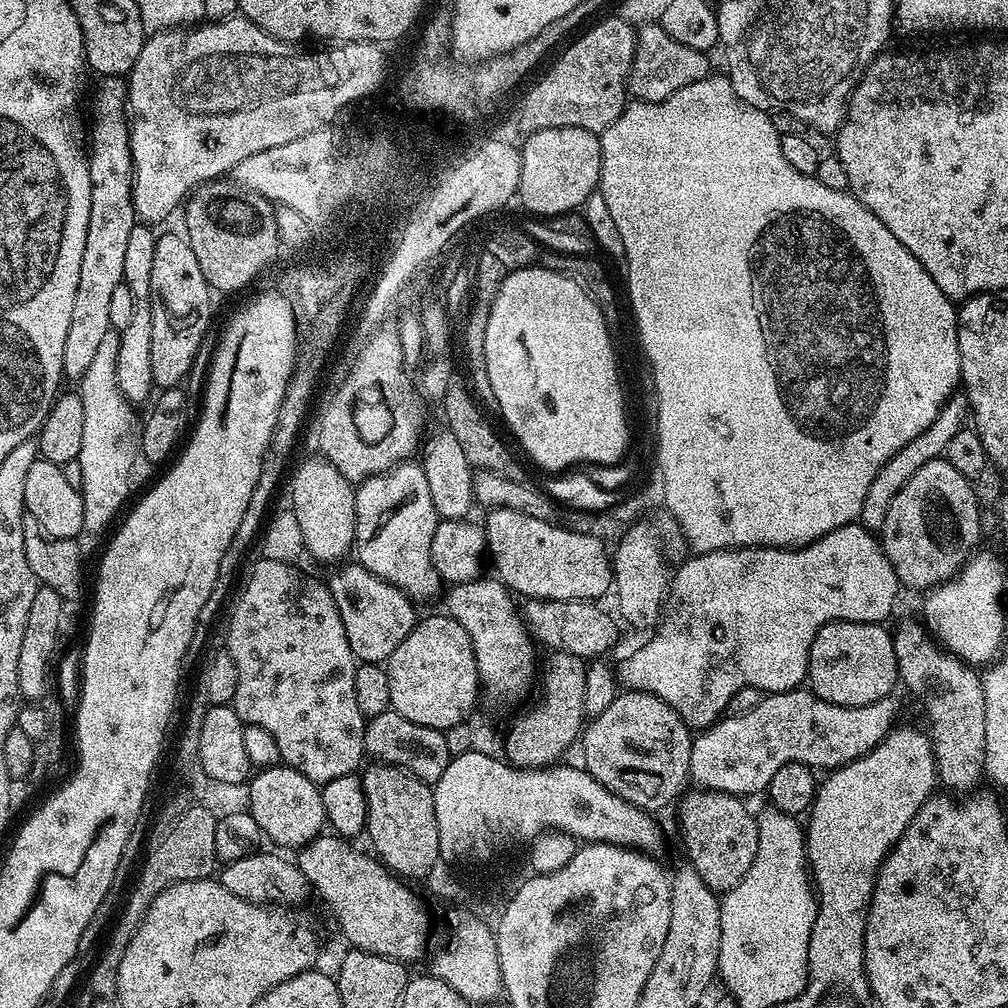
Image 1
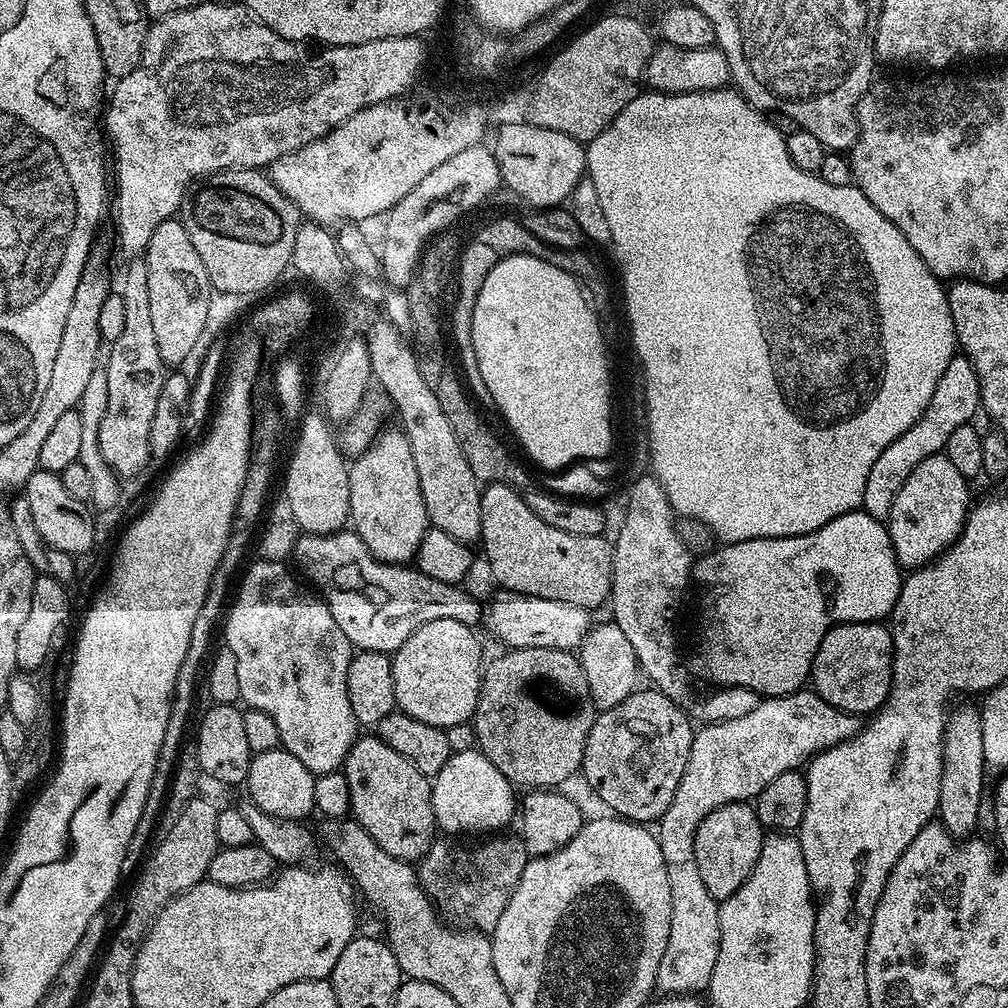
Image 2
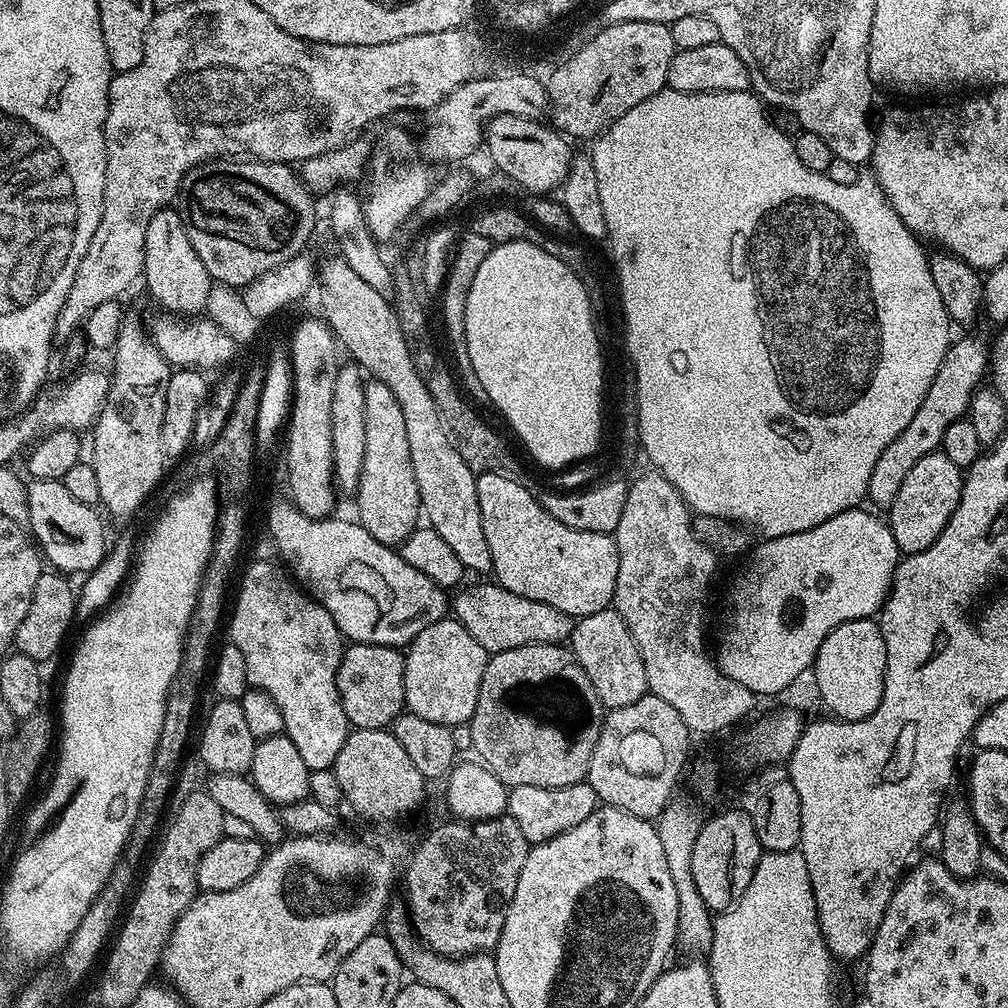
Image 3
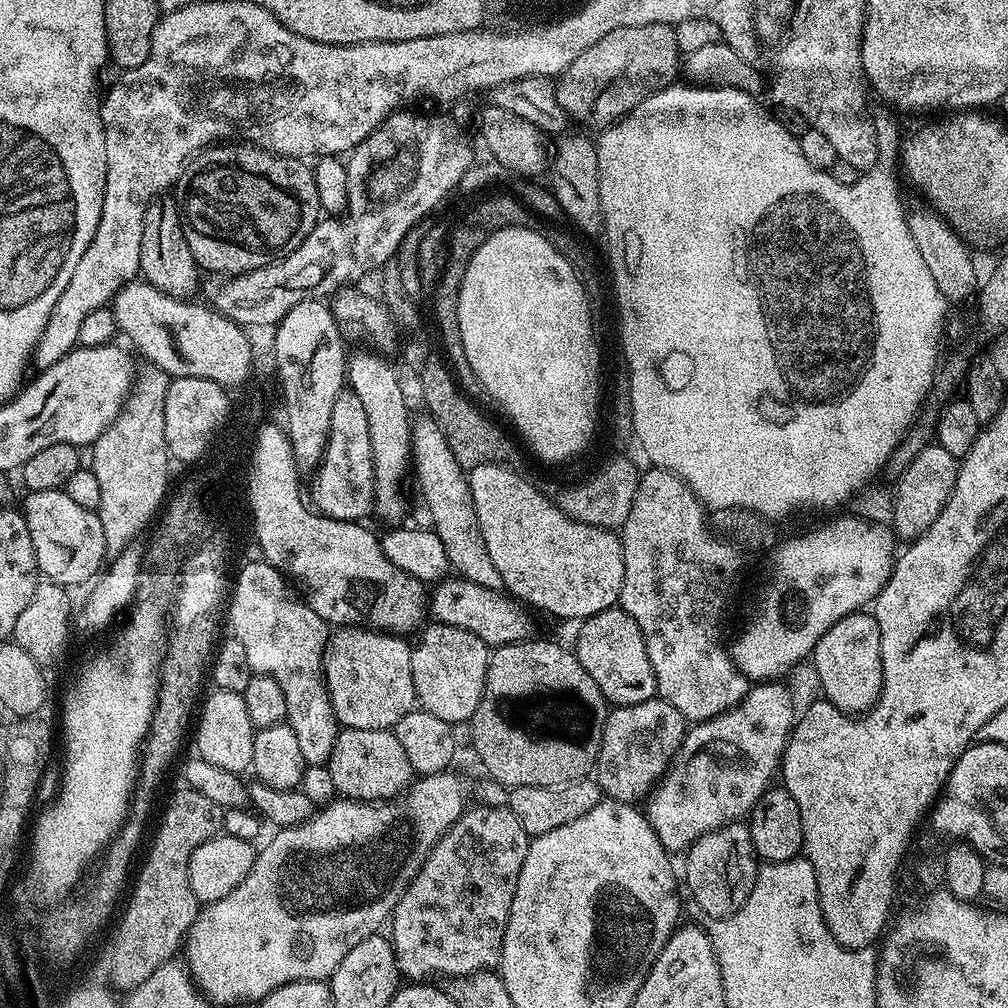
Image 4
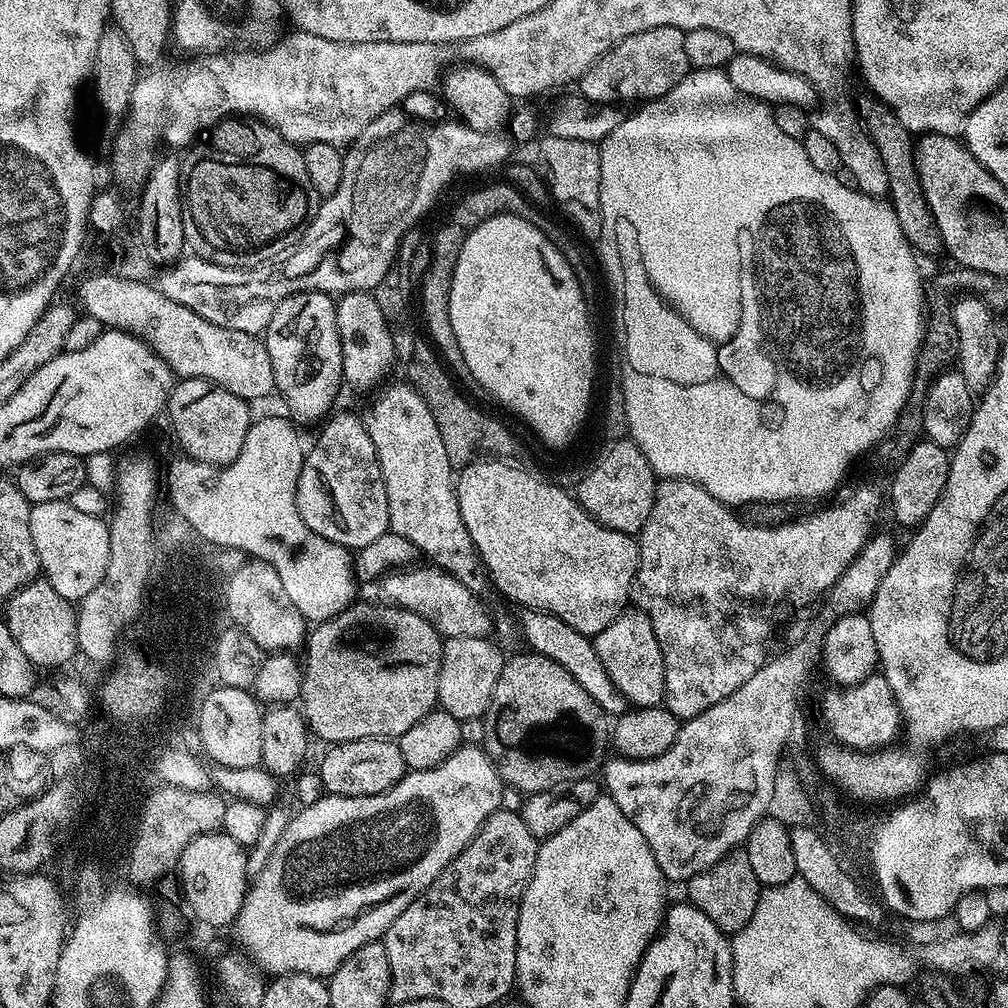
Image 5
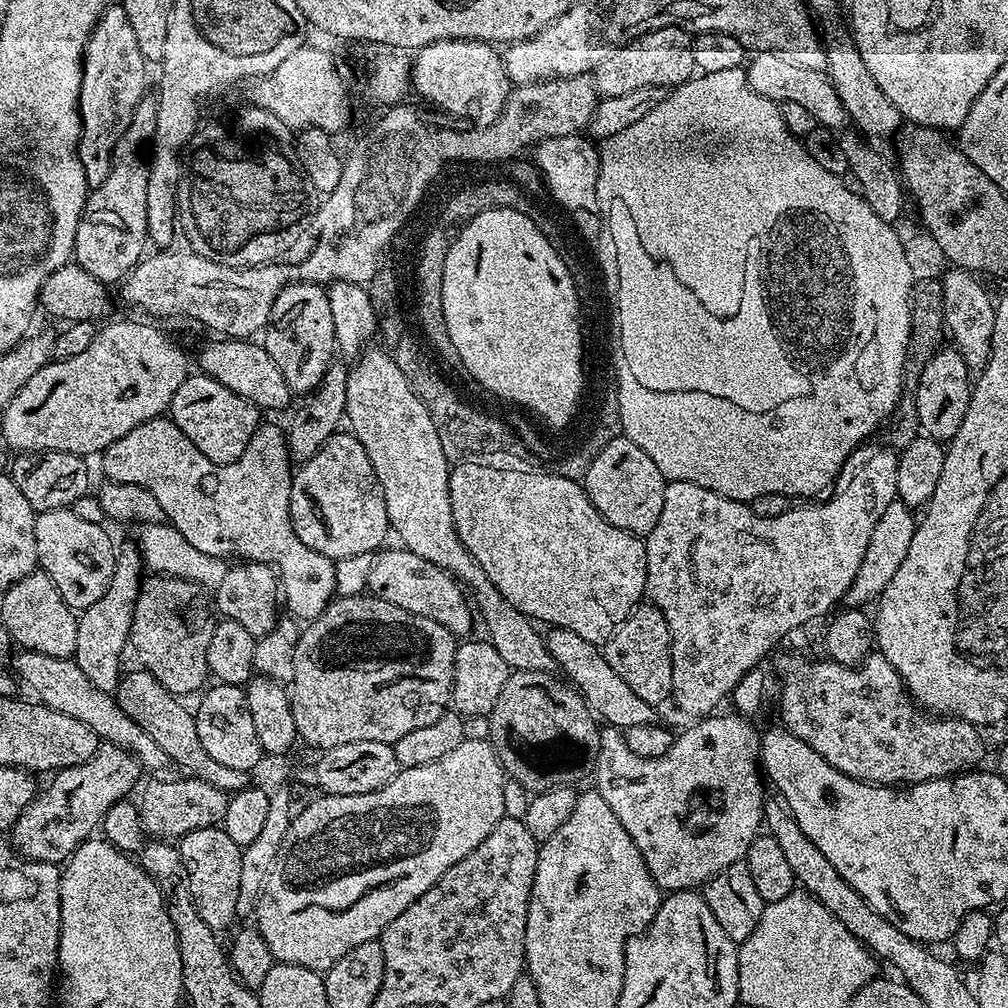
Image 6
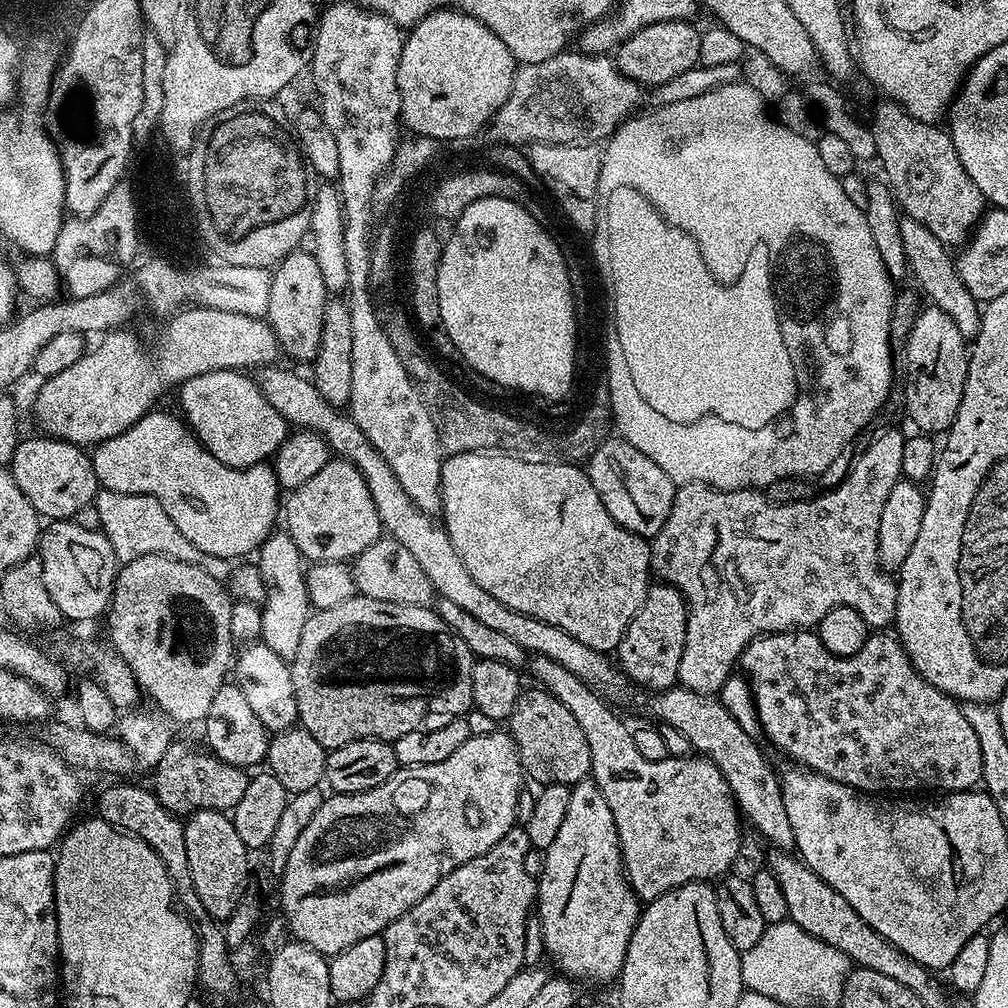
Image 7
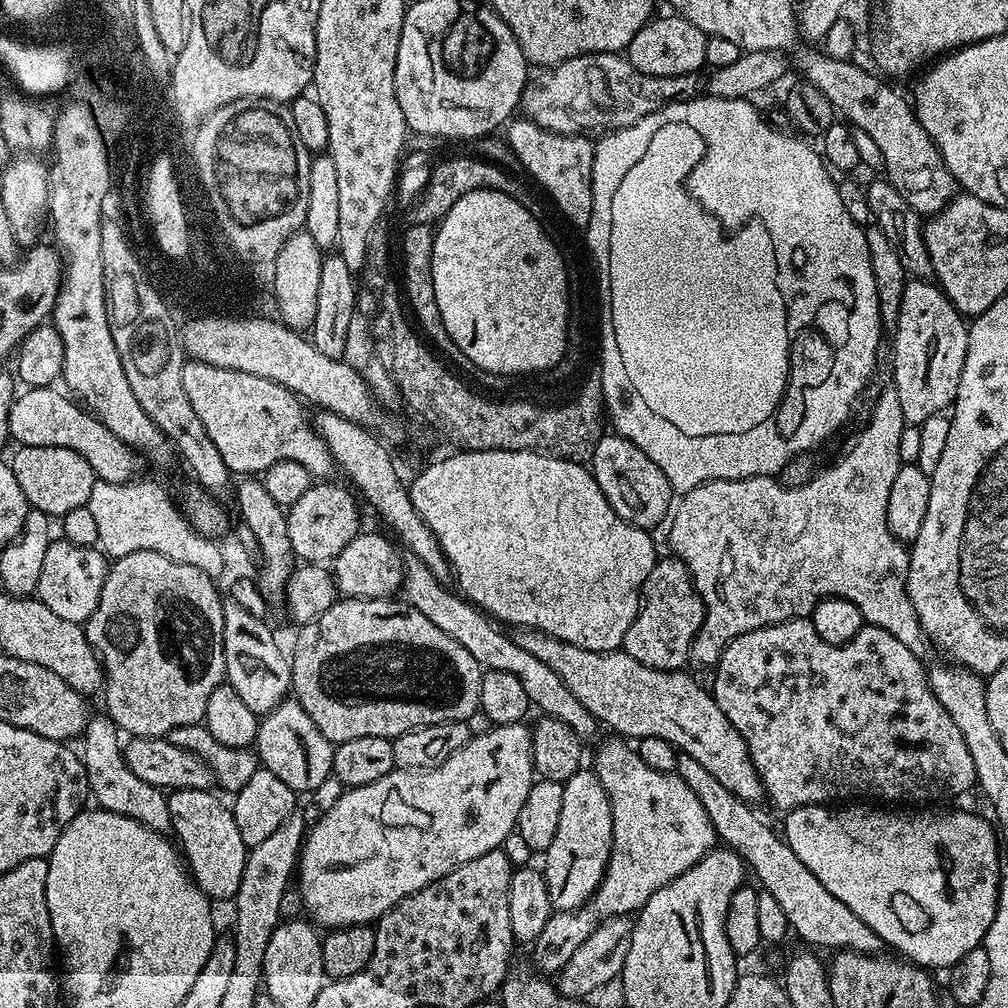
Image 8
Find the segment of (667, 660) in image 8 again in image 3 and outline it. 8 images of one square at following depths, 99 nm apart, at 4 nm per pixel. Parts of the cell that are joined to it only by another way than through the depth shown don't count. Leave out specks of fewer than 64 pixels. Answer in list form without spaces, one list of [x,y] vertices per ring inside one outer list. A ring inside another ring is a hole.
[[[609,606],[589,616],[579,617],[572,625],[570,651],[576,655],[582,670],[586,670],[586,678],[594,682],[594,690],[598,690],[598,698],[605,709],[630,706],[630,702],[638,702],[638,698],[649,695],[642,654],[615,607]]]

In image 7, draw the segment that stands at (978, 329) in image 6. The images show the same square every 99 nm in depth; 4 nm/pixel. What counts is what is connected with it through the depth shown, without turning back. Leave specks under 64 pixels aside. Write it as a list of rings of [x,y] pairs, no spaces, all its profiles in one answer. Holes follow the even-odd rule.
[[[904,214],[900,218],[900,233],[902,234],[902,246],[908,259],[908,271],[911,279],[916,279],[915,287],[919,289],[925,297],[929,296],[931,307],[942,310],[958,326],[958,330],[965,338],[975,337],[977,330],[980,328],[980,318],[982,308],[978,301],[972,297],[970,290],[962,282],[962,278],[956,270],[955,259],[950,255],[949,249],[922,222],[918,222],[912,216]]]

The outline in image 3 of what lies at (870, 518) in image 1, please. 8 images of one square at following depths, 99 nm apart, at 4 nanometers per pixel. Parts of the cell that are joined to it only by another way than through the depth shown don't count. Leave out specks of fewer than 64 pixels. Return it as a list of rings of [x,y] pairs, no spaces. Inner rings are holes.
[[[964,336],[961,340],[953,339],[946,350],[946,358],[942,358],[942,366],[938,366],[938,374],[934,374],[934,382],[930,382],[930,390],[926,390],[926,398],[922,398],[922,406],[918,406],[918,414],[910,418],[910,426],[882,450],[878,462],[874,462],[874,470],[870,474],[870,486],[867,499],[877,504],[877,509],[891,509],[894,498],[898,498],[898,490],[902,481],[910,474],[910,470],[926,454],[937,451],[944,443],[946,430],[954,426],[954,422],[965,419],[968,408],[972,404],[976,391],[982,387],[980,380],[990,372],[990,344],[980,336]]]

